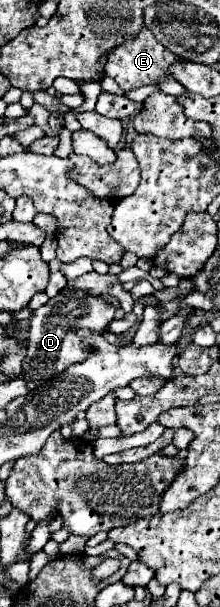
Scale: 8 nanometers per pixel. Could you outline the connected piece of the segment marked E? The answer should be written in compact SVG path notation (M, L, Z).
M145 28L141 30L141 34L137 34L137 38L133 38L133 42L125 42L125 46L117 46L117 50L109 52L109 60L105 64L105 76L113 78L123 90L135 90L139 86L157 84L163 76L171 78L167 70L175 62L179 62L179 58L171 54L165 46L161 46L155 40L155 36Z

